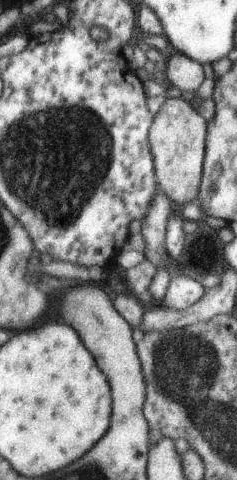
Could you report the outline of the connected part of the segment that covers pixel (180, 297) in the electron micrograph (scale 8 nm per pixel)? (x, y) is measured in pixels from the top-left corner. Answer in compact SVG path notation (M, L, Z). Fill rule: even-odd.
M179 274L175 278L170 278L166 295L159 306L183 310L195 304L205 291L206 289L196 279Z

